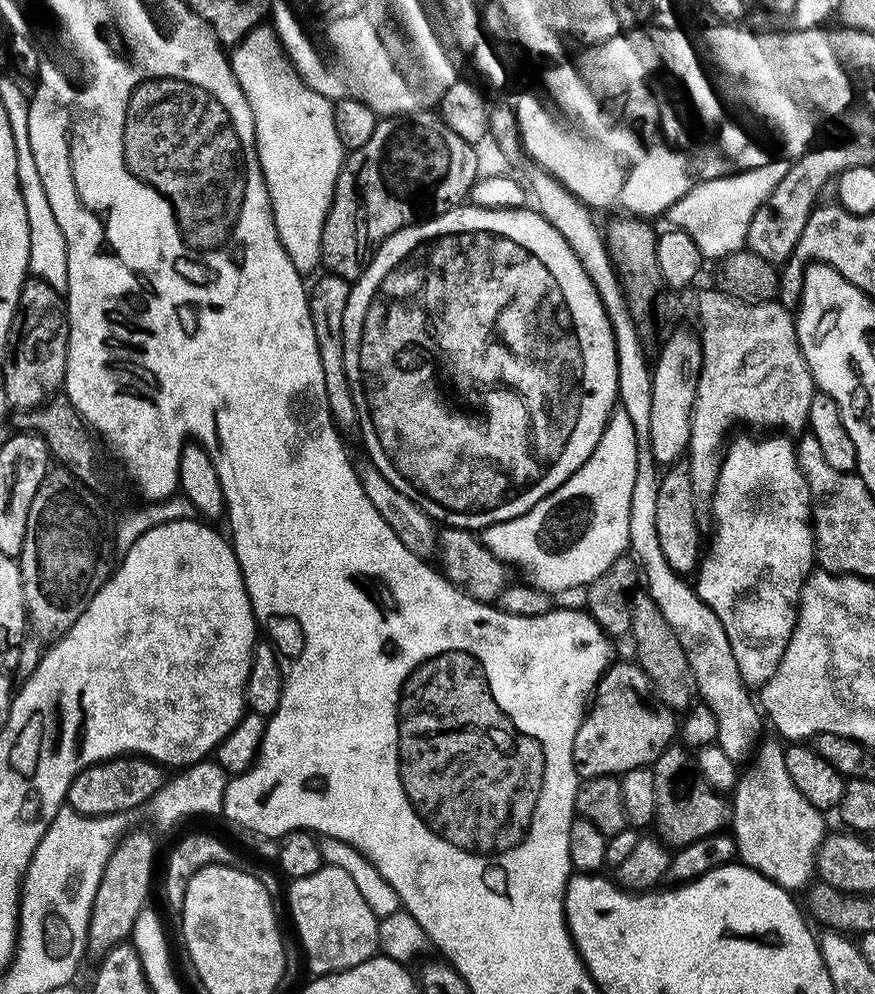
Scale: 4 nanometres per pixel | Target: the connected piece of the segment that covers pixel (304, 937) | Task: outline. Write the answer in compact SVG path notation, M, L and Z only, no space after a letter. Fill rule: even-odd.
M325 866L310 874L310 878L291 881L286 888L287 904L300 935L300 944L308 955L308 968L313 977L342 972L377 955L380 920L374 910L370 910L366 898L362 898L346 870Z

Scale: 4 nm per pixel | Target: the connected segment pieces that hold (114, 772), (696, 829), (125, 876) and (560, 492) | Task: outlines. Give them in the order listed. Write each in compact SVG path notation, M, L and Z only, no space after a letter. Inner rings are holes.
M117 758L91 764L76 775L68 791L67 807L77 816L111 818L153 799L166 783L165 769L147 758Z
M669 746L650 766L654 774L654 828L659 839L673 849L684 848L690 842L698 842L698 838L727 829L732 819L729 801L694 771L689 753L683 747L676 747Z
M129 831L117 843L116 849L108 853L108 861L102 870L102 878L98 882L96 892L92 895L92 909L88 915L87 951L103 958L111 948L125 943L132 935L132 927L140 911L149 903L148 891L152 888L152 867L156 864L156 844L144 832Z
M613 411L612 417L608 419L606 430L602 434L602 438L598 442L598 446L594 446L594 454L590 454L590 458L581 466L574 475L571 476L562 486L558 486L547 496L536 503L529 512L523 512L521 516L515 516L513 520L506 522L498 522L492 524L489 528L483 529L482 543L496 556L498 560L504 562L508 566L517 564L522 571L525 572L527 583L534 588L541 588L543 592L549 594L557 594L556 592L564 592L567 588L580 588L594 583L597 578L606 571L619 556L625 555L628 549L628 535L632 532L632 495L636 492L636 428L632 425L632 416L628 412Z

